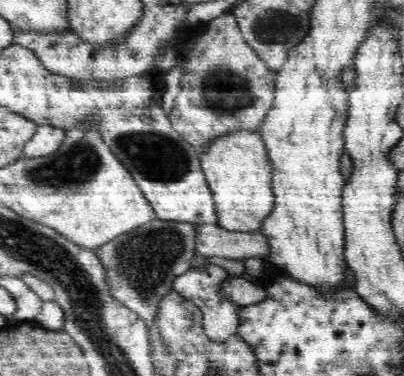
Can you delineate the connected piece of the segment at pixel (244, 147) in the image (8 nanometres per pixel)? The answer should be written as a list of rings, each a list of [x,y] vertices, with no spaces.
[[[240,128],[235,132],[226,132],[223,136],[212,140],[207,150],[199,158],[202,171],[210,190],[212,190],[214,204],[216,205],[218,217],[218,224],[216,225],[225,231],[261,232],[263,223],[268,215],[271,215],[275,203],[271,184],[273,169],[261,132],[252,132],[252,130],[244,130],[244,128]]]

